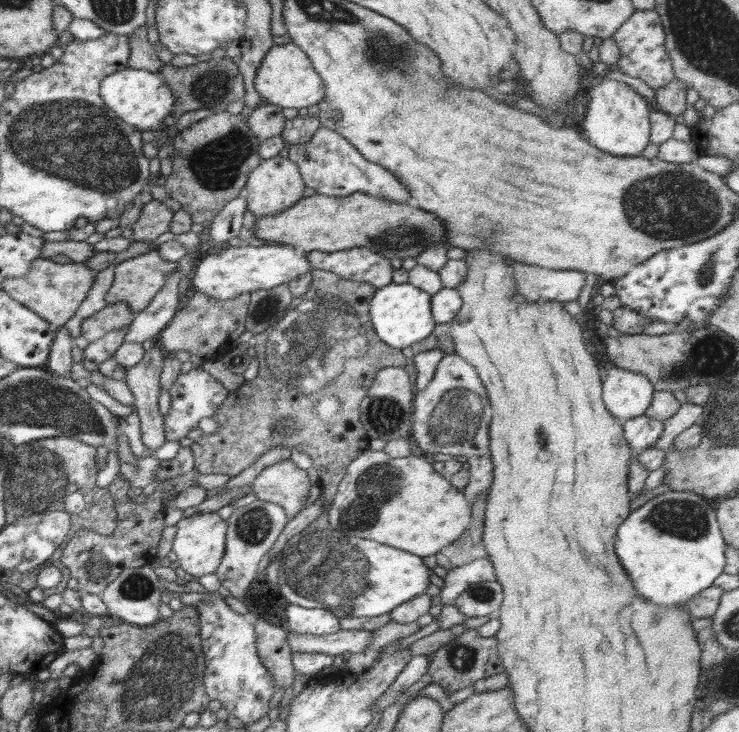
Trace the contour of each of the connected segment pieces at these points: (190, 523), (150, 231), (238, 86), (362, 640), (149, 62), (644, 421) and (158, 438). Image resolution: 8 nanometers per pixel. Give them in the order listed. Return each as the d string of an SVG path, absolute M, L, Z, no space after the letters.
M196 512L190 518L184 516L174 524L178 526L172 546L174 565L184 569L186 573L195 578L215 574L225 554L228 523L217 513L199 514Z
M152 200L144 204L142 216L138 218L136 224L130 226L134 240L152 242L160 234L170 231L173 216L174 211L159 200Z
M232 41L224 42L222 46L216 48L208 62L199 62L196 66L189 68L178 68L172 64L166 64L162 68L160 74L176 98L172 113L168 114L164 120L164 126L172 128L184 112L202 110L220 113L228 107L228 104L245 97L243 77L231 58L226 55L226 50L231 43Z
M340 629L338 632L328 633L324 636L313 636L313 634L290 631L287 633L287 642L292 653L321 653L336 657L338 655L344 655L346 652L352 655L365 650L365 647L371 642L372 633L374 632Z
M144 24L126 37L129 43L129 68L158 73L160 60L156 46L148 40L148 28Z
M645 414L628 419L622 425L626 442L634 452L652 447L664 432L663 421L650 418Z
M155 342L136 366L126 368L125 384L134 395L134 410L140 419L141 439L153 451L167 441L164 418L158 410L161 391L159 376L165 357L166 353Z

